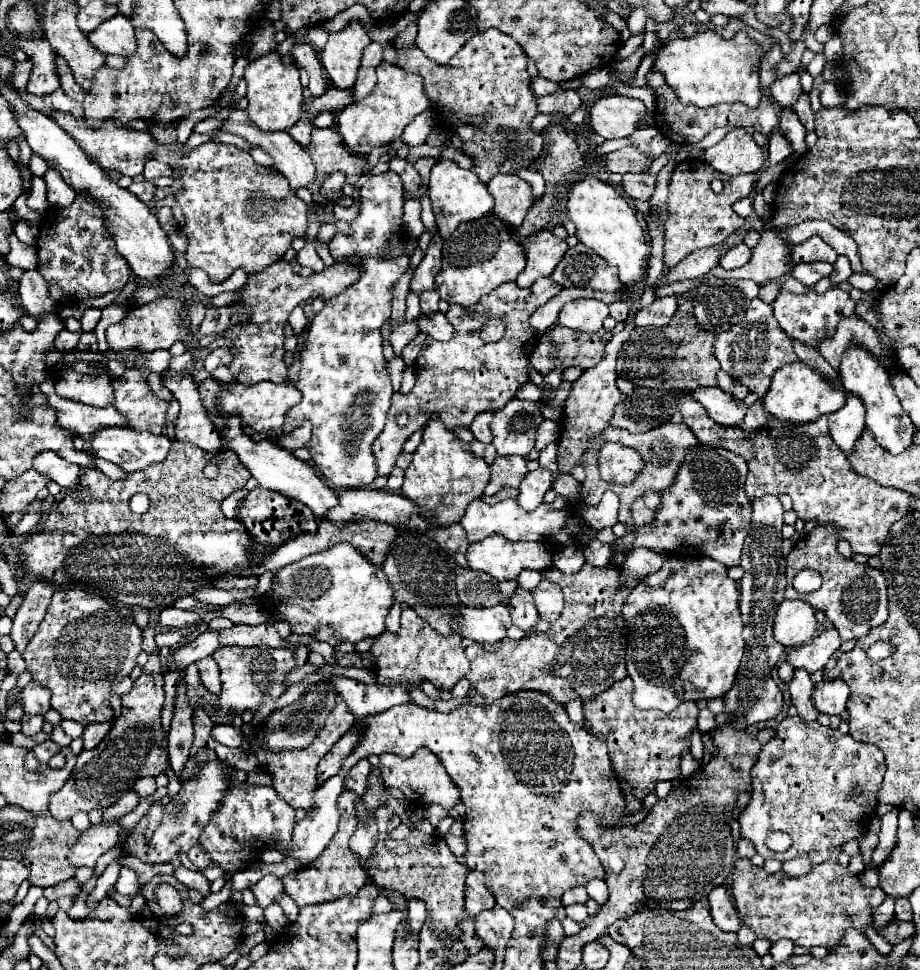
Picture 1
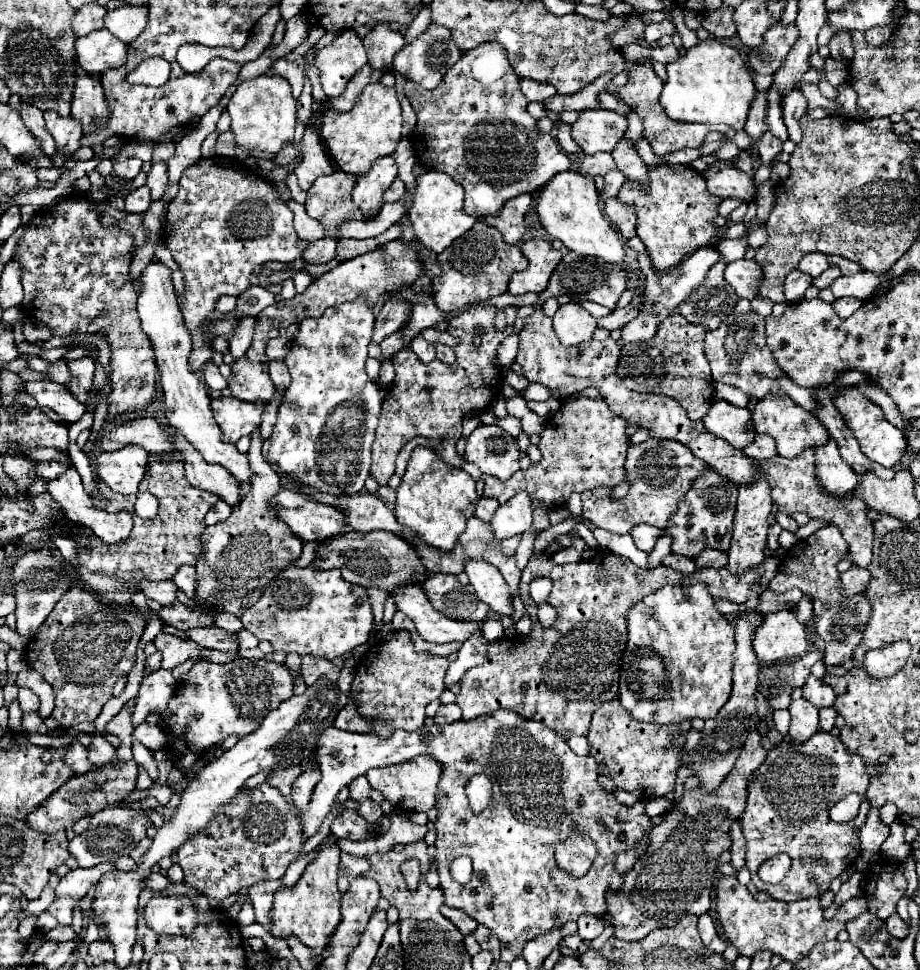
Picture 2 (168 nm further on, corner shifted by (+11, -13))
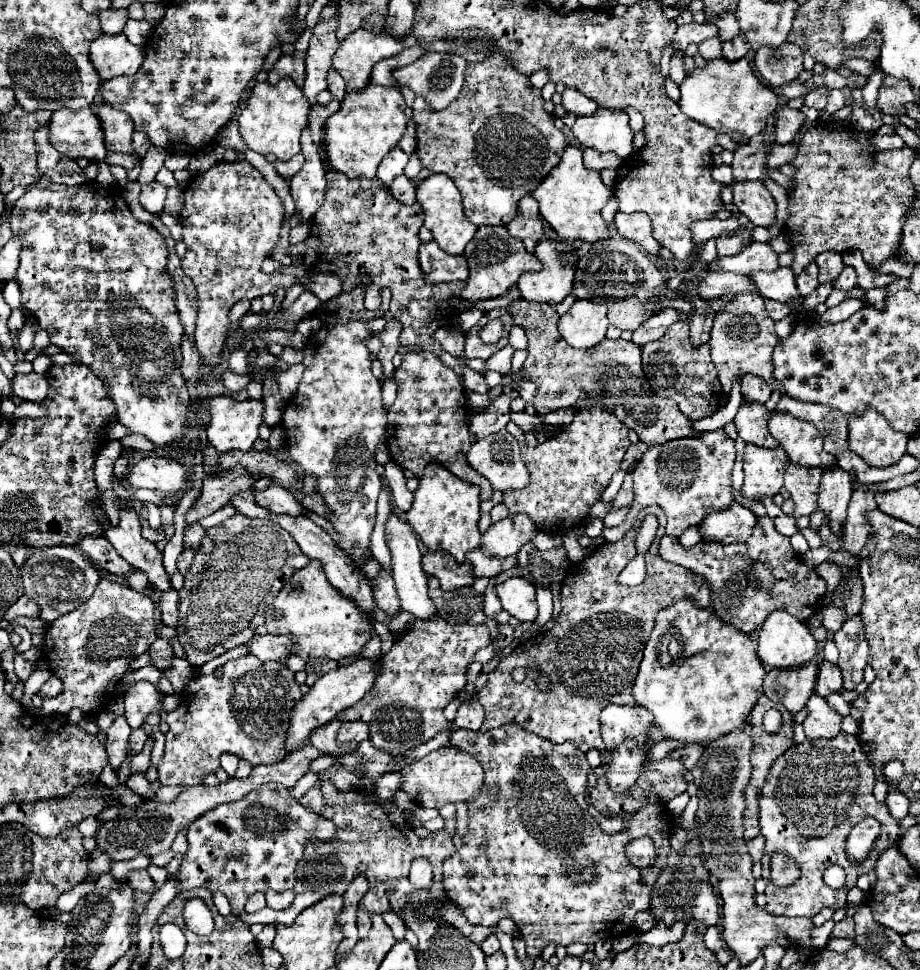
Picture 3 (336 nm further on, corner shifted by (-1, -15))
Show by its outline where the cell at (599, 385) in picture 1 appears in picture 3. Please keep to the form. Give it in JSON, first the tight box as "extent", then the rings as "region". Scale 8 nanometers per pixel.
{"extent":[502,406,630,534],"region":[[[602,406],[582,408],[576,412],[572,424],[562,426],[562,432],[558,432],[544,444],[538,444],[535,448],[524,446],[520,449],[523,462],[530,474],[530,486],[526,490],[504,492],[502,502],[508,506],[508,510],[512,514],[516,514],[516,512],[528,514],[542,532],[562,534],[564,530],[568,530],[564,526],[576,526],[588,518],[588,510],[592,508],[594,502],[600,500],[600,496],[606,490],[606,486],[610,484],[610,478],[614,476],[614,472],[620,470],[620,464],[624,460],[628,446],[630,446],[628,428],[612,412],[606,412],[606,408],[602,408]]]}

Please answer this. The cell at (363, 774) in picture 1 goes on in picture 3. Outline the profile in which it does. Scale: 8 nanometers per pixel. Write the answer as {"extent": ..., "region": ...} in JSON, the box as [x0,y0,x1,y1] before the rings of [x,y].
{"extent":[374,772,400,800],"region":[[[390,772],[390,774],[384,774],[378,782],[376,782],[376,786],[374,786],[374,794],[378,796],[378,798],[382,798],[382,800],[390,800],[398,790],[400,790],[400,772]]]}

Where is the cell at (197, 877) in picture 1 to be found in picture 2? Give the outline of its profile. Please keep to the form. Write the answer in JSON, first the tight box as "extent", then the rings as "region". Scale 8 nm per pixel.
{"extent":[144,872,170,892],"region":[[[152,872],[146,880],[144,880],[144,888],[146,890],[152,890],[152,892],[162,892],[162,890],[166,890],[170,886],[170,880],[164,876],[164,874],[160,874],[160,872]]]}

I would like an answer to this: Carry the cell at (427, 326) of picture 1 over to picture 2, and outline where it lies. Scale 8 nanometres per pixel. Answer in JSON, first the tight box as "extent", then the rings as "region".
{"extent":[434,344,456,368],"region":[[[436,344],[434,348],[436,348],[436,358],[438,358],[440,362],[446,362],[448,366],[454,368],[454,364],[456,364],[456,354],[454,354],[454,350],[452,350],[450,346],[444,346],[444,344]]]}

